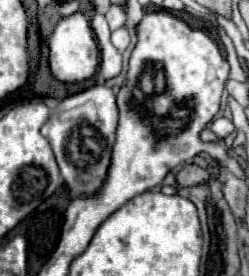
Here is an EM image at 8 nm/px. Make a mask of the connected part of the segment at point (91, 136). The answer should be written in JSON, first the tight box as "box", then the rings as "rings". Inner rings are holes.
{"box":[47,85,119,195],"rings":[[[95,85],[81,95],[67,97],[57,107],[57,117],[53,117],[49,123],[47,139],[53,147],[57,165],[67,187],[71,189],[71,195],[91,195],[101,187],[109,165],[109,153],[115,141],[117,117],[119,113],[115,93],[105,85]]]}

